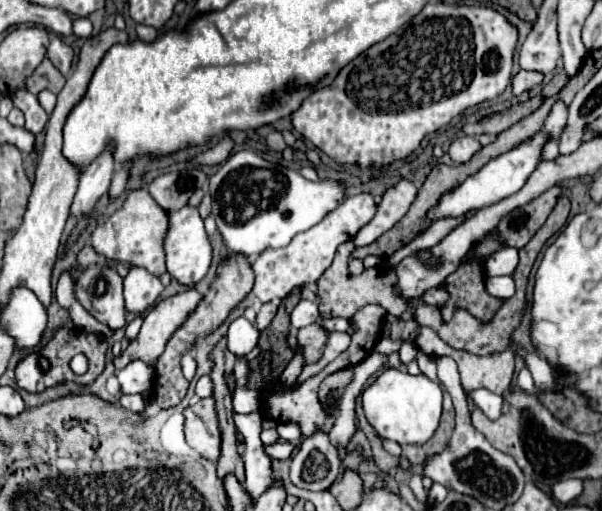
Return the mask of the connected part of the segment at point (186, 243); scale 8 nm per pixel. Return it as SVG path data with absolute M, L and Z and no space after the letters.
M188 205L174 213L168 213L168 219L170 219L170 227L168 227L168 235L164 241L166 269L180 285L194 287L208 273L210 259L212 259L212 245L204 231L204 221L200 219L198 209L190 209Z

